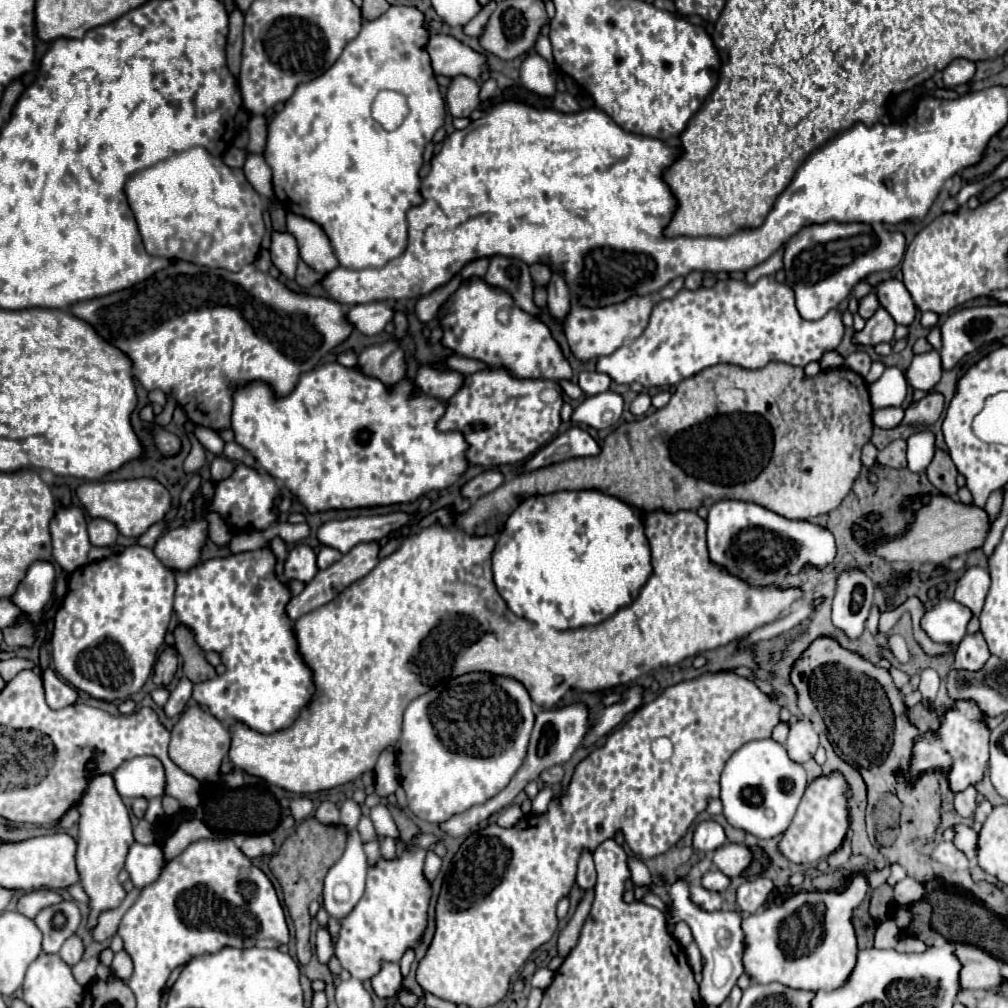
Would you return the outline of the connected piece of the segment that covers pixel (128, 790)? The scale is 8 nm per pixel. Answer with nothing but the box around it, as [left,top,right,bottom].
[114,757,166,797]

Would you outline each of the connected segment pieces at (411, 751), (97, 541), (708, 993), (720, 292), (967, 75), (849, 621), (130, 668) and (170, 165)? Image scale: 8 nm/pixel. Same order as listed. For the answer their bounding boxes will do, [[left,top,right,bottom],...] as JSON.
[[398,673,532,823],[88,519,118,547],[666,879,744,1005],[596,275,844,387],[942,59,976,87],[832,569,874,639],[50,545,174,701],[126,147,266,271]]

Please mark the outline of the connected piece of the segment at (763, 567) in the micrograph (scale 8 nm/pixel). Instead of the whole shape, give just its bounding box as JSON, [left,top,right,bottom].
[706,501,836,589]

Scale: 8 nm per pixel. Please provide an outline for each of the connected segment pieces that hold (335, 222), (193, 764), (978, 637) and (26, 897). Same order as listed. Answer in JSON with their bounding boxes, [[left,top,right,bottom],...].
[[264,5,446,269],[170,707,230,781],[954,633,990,671],[16,889,62,919]]

